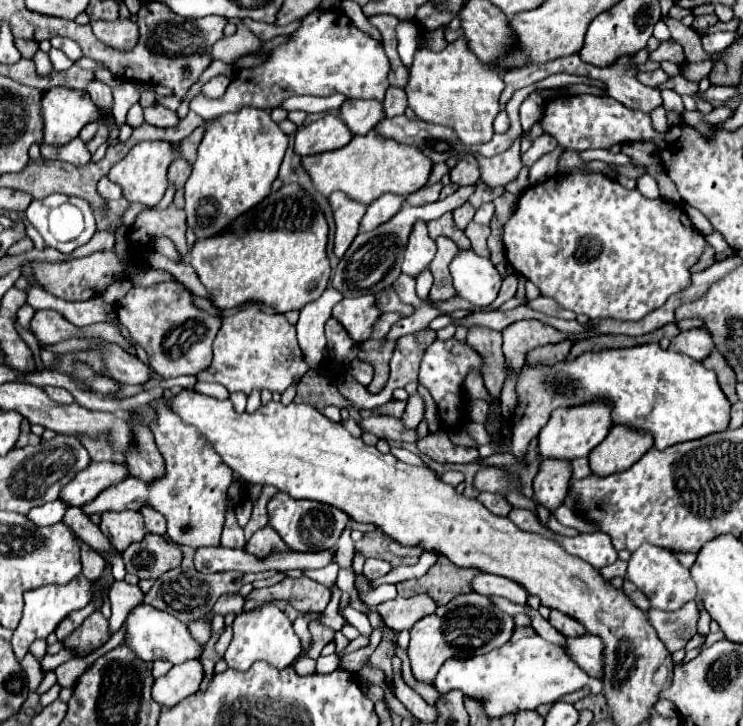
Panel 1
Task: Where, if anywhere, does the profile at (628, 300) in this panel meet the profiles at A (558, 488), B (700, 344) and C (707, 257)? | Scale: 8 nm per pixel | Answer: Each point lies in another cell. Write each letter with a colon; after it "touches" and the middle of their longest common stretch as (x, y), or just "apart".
A: apart
B: apart
C: touches (698, 258)

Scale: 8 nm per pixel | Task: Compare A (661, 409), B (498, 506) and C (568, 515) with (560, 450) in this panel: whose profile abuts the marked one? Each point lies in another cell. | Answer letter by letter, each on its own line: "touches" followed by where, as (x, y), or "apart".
A: touches (581, 405)
B: apart
C: apart

